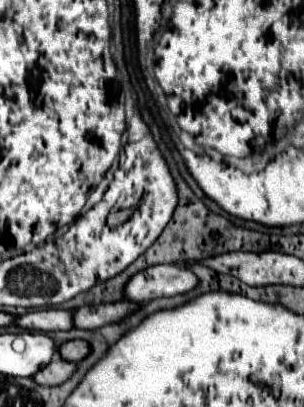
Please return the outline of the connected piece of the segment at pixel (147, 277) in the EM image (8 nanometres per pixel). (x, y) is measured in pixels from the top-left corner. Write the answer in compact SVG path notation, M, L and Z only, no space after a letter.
M159 264L137 272L123 288L123 296L129 302L143 304L159 296L185 294L197 286L197 276L191 270L183 270L173 264Z

